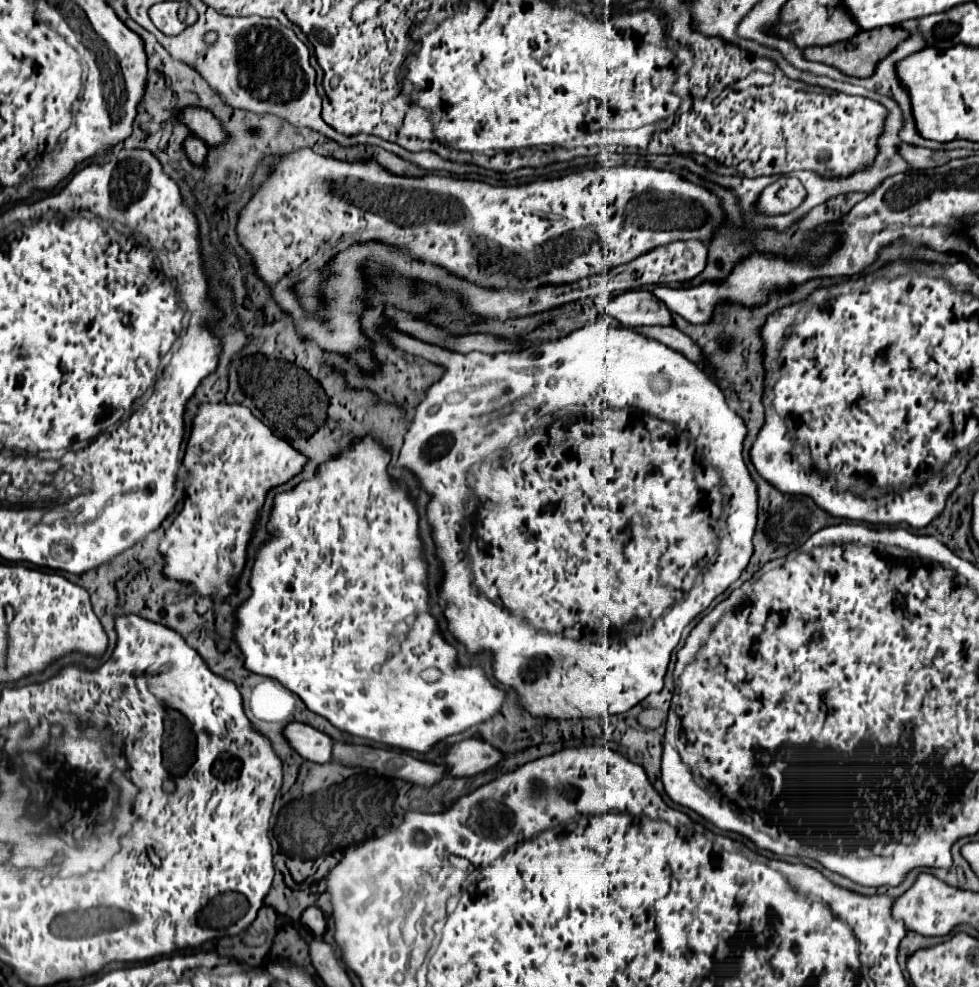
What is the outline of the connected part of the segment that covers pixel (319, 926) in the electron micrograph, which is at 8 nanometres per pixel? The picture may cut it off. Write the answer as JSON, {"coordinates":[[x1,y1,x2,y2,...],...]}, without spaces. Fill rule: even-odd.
{"coordinates":[[316,906,306,908,306,910,302,912,300,922,302,922,316,938,320,938,320,936,324,934,324,930,326,930,326,918,324,918,324,914,320,912,320,908,316,908]]}

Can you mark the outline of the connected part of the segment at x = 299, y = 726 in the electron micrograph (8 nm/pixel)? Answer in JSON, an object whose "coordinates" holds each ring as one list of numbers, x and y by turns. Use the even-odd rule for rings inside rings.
{"coordinates":[[290,722,282,736,288,740,288,746,292,746,292,750,296,750,302,758,310,760,310,762,330,762,332,760,332,744,334,740,326,734,320,734,320,730,310,728,308,724,302,722]]}

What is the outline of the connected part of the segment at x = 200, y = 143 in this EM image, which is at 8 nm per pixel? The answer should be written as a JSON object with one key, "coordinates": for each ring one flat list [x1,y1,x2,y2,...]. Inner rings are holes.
{"coordinates":[[188,138,188,142,184,142,184,148,188,150,188,158,192,158,192,162,204,162,204,146,206,142,200,138]]}

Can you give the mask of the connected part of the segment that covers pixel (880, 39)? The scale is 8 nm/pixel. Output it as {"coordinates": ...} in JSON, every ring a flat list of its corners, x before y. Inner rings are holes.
{"coordinates":[[886,26,886,28,876,28,876,30,868,30,868,32,860,32,856,34,856,38,852,36,850,40,844,42,836,42,832,46,816,46,816,48,804,48,804,58,812,60,812,62,822,62,828,66,834,66,836,70,840,70,846,76,856,76,856,78,864,78,870,76,878,58,882,58,884,54,890,54,890,50,904,40,908,34,898,28,898,26]]}

